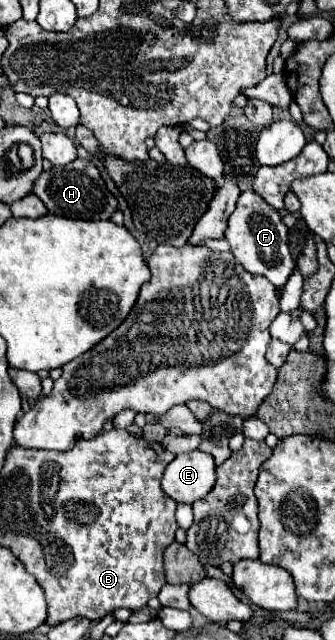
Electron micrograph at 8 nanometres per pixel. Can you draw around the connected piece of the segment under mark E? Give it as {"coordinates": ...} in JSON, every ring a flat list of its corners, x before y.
{"coordinates":[[199,449,177,455,165,469,161,489,175,503,193,503,215,485,215,463]]}

